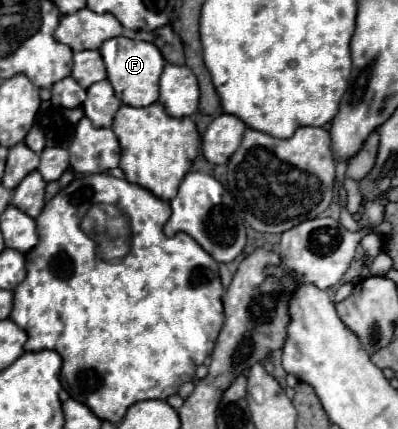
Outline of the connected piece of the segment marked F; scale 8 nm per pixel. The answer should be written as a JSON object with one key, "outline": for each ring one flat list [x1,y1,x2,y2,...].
{"outline":[[113,37,107,39,99,49,105,67,107,79,115,89,115,95,131,107,147,107,159,99,159,77,165,67,165,59,161,51,147,41,133,41,127,37]]}

